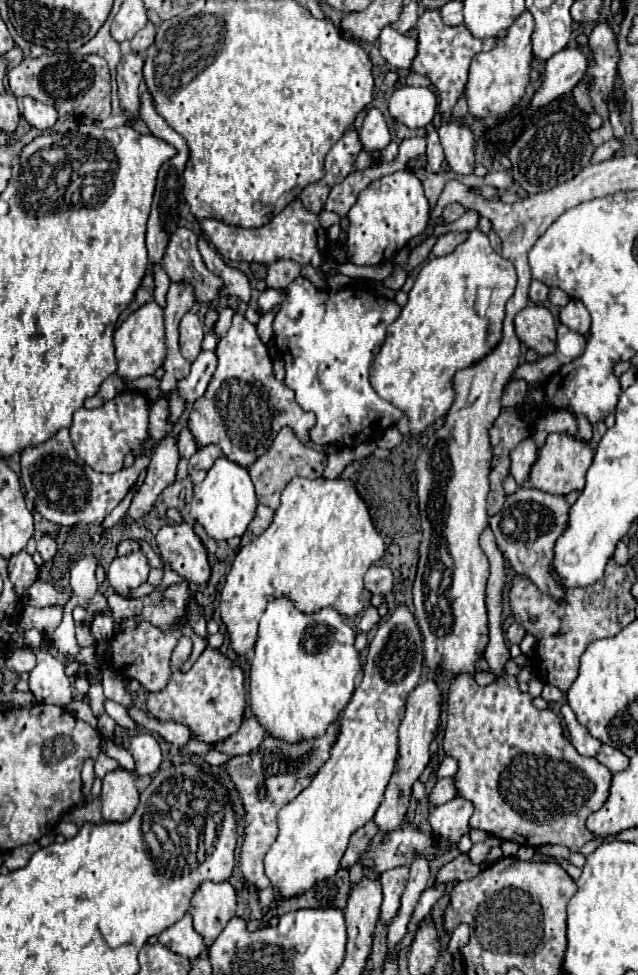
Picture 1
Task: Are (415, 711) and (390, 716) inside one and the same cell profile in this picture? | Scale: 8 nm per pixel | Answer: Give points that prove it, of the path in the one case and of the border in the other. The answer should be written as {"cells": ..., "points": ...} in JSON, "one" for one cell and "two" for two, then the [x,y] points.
{"cells":"two","points":[[384,796],[390,783],[390,778],[396,769],[399,752],[399,727],[405,716],[407,697],[422,681]]}

